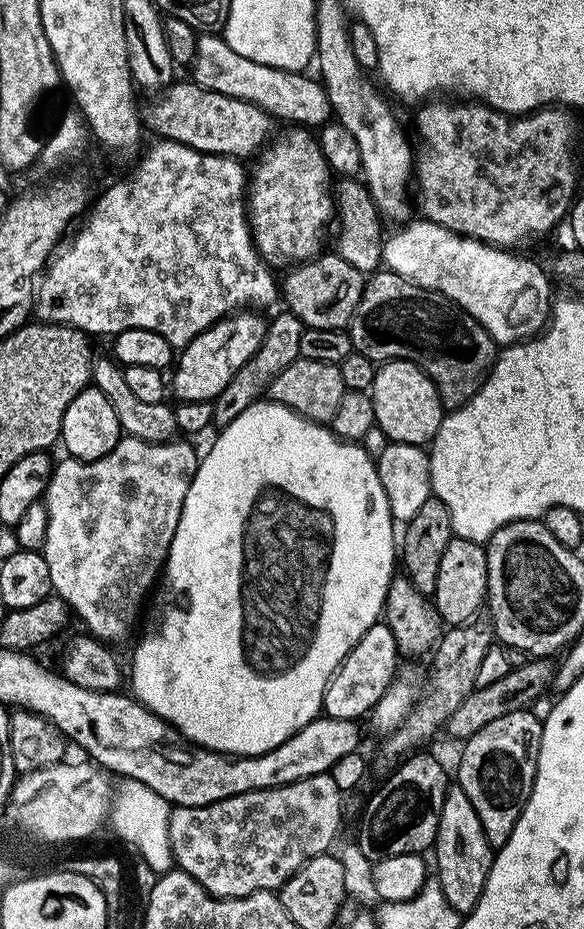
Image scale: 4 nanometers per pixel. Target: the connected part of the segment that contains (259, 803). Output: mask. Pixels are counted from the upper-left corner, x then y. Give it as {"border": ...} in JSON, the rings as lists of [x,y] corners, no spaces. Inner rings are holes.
{"border":[[[327,772],[302,778],[298,782],[290,782],[290,786],[278,786],[270,790],[250,790],[250,794],[238,794],[234,798],[222,798],[222,802],[214,802],[210,806],[182,806],[181,808],[173,807],[170,816],[170,850],[175,867],[179,871],[190,874],[194,882],[198,882],[212,896],[219,896],[221,900],[233,900],[249,896],[255,892],[270,892],[279,890],[293,874],[301,868],[310,858],[325,855],[332,844],[332,839],[336,836],[336,831],[340,828],[340,811],[343,810],[342,793],[338,782]]]}

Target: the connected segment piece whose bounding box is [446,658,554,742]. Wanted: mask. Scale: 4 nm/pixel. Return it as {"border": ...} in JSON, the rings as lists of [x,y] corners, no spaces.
{"border":[[[532,658],[527,664],[511,668],[506,674],[506,678],[502,678],[490,686],[476,687],[468,695],[466,702],[462,702],[462,706],[458,706],[458,710],[454,710],[454,714],[450,714],[446,732],[449,732],[457,742],[463,742],[474,734],[478,734],[478,730],[482,730],[482,726],[490,726],[490,722],[502,718],[502,714],[510,714],[514,710],[531,709],[532,703],[553,683],[554,664],[552,663],[553,661],[548,658]]]}

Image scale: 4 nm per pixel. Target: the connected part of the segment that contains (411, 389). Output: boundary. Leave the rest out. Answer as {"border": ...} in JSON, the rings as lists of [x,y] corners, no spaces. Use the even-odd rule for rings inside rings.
{"border":[[[393,359],[381,363],[377,367],[371,393],[376,428],[384,431],[391,443],[406,442],[424,446],[439,434],[446,409],[434,382],[418,364]]]}

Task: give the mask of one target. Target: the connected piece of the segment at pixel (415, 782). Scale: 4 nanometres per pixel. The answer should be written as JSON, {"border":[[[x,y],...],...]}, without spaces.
{"border":[[[428,750],[409,755],[400,766],[369,798],[360,816],[360,852],[368,862],[394,854],[424,854],[436,843],[438,818],[442,818],[442,802],[446,802],[450,783],[448,772]]]}

